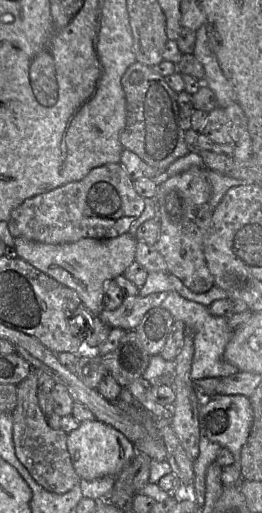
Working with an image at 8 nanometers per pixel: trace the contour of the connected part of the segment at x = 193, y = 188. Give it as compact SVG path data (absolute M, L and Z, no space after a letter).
M204 166L189 170L158 182L155 201L160 225L160 236L154 248L163 257L167 273L177 277L189 290L202 294L214 285L204 255L204 239L214 210L210 206L211 185L209 171Z

